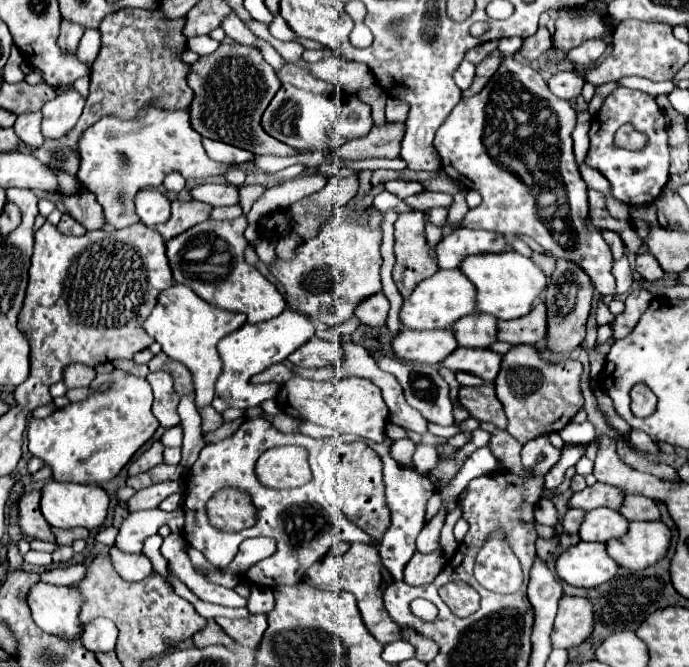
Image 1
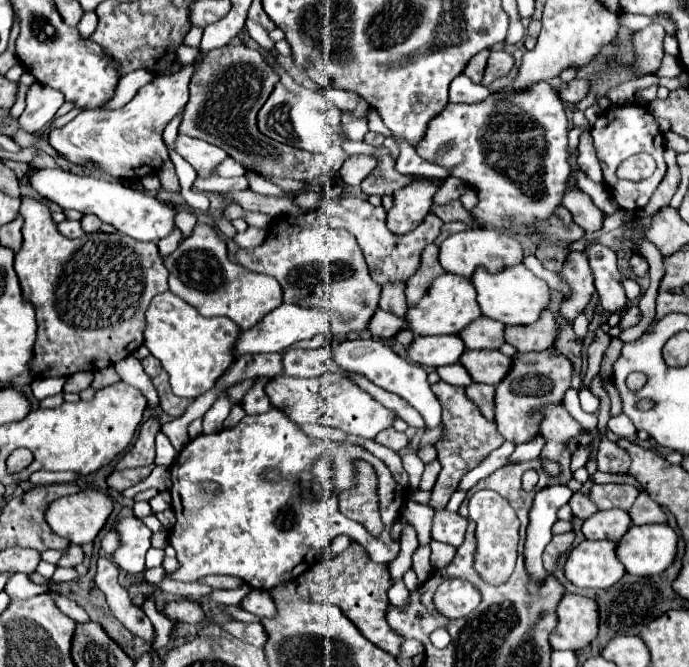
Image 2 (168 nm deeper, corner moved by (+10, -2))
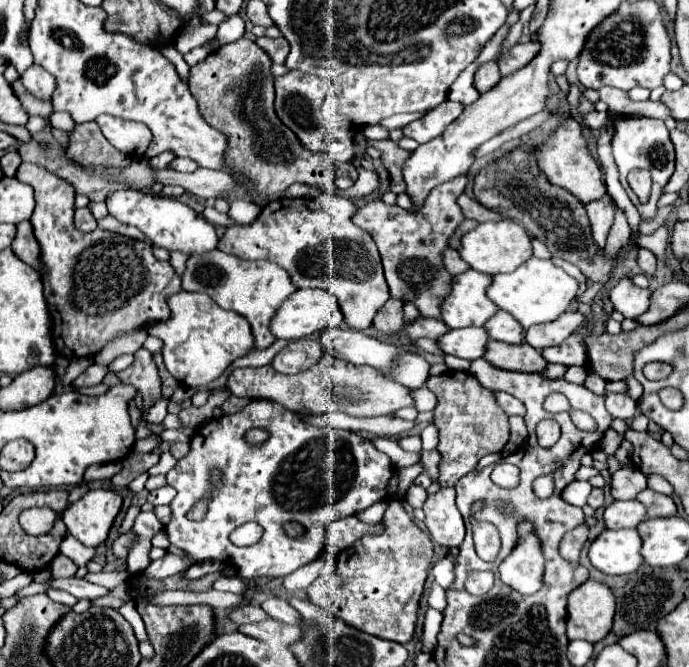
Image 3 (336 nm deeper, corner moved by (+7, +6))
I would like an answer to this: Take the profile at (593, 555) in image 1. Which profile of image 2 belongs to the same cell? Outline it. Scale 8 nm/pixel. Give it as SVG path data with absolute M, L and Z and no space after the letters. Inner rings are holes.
M584 540L578 544L564 564L568 580L584 588L610 588L626 574L616 548L618 542L610 540Z

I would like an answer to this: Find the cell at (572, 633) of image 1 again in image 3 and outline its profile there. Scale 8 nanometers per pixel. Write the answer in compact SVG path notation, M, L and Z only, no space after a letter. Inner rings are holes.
M587 580L569 594L567 638L599 642L613 626L615 598L609 586Z

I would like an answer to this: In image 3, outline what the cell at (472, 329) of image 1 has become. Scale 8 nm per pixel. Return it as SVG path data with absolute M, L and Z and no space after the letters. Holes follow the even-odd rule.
M497 310L497 314L493 318L489 318L489 322L485 322L483 328L487 330L491 340L509 342L509 344L519 344L521 342L521 332L523 330L517 324L517 320L505 310Z

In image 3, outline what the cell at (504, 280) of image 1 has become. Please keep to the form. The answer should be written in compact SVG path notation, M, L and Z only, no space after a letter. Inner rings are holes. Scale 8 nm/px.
M535 256L509 274L495 274L493 282L487 288L489 300L497 304L501 310L509 312L525 330L533 324L553 322L555 318L559 318L567 310L569 302L575 298L575 292L577 292L575 278L557 268L551 260L539 260Z

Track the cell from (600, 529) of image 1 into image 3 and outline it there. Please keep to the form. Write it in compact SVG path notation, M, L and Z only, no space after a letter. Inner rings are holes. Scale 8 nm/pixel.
M615 500L605 506L603 522L605 528L637 528L637 524L645 518L645 506L641 506L637 500L621 502Z

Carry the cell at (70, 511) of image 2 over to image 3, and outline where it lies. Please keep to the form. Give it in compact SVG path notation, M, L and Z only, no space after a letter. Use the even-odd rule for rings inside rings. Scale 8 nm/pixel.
M93 488L63 512L63 522L81 544L95 548L105 542L123 498L105 488Z

